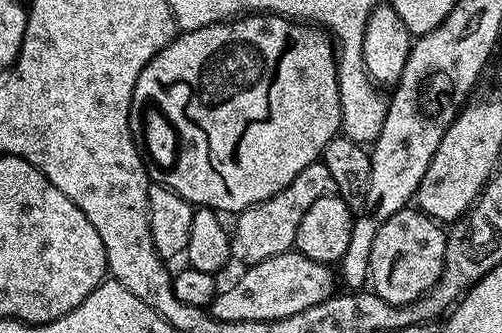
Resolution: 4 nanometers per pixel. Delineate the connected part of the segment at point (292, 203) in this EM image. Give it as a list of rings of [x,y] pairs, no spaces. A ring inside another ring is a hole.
[[[321,159],[304,167],[304,171],[300,171],[300,175],[296,175],[296,179],[292,179],[292,183],[284,187],[284,191],[276,191],[272,199],[264,199],[237,214],[235,221],[238,222],[234,229],[232,225],[230,238],[233,260],[243,261],[241,264],[249,267],[264,259],[272,259],[272,255],[291,252],[294,249],[296,230],[300,228],[300,219],[304,219],[304,214],[311,209],[312,203],[316,203],[316,199],[324,199],[334,192],[334,180]]]

